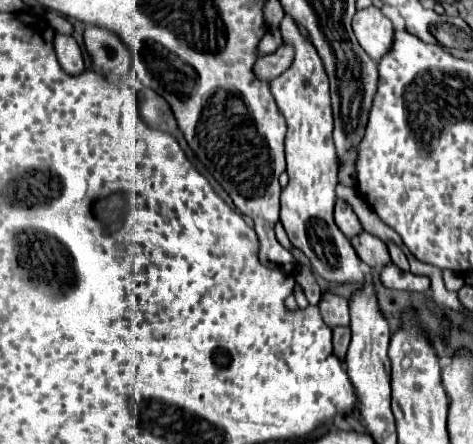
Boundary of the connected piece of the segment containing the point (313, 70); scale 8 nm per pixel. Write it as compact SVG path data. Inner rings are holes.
M289 17L281 21L281 35L287 37L287 41L295 41L295 61L285 73L271 81L271 93L275 93L277 107L285 115L289 127L285 137L289 185L281 191L281 223L291 243L309 259L315 275L335 285L361 285L365 279L361 261L349 239L333 221L337 155L331 137L333 115L327 73L315 47L305 41Z

